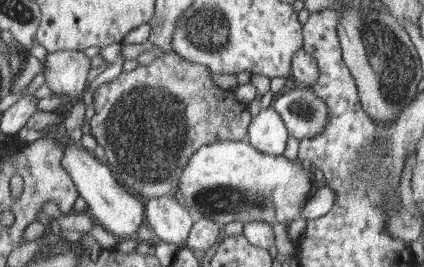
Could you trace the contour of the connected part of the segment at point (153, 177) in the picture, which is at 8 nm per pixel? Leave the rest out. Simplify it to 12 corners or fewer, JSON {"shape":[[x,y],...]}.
{"shape":[[177,52],[94,91],[90,133],[123,186],[177,197],[248,103]]}

